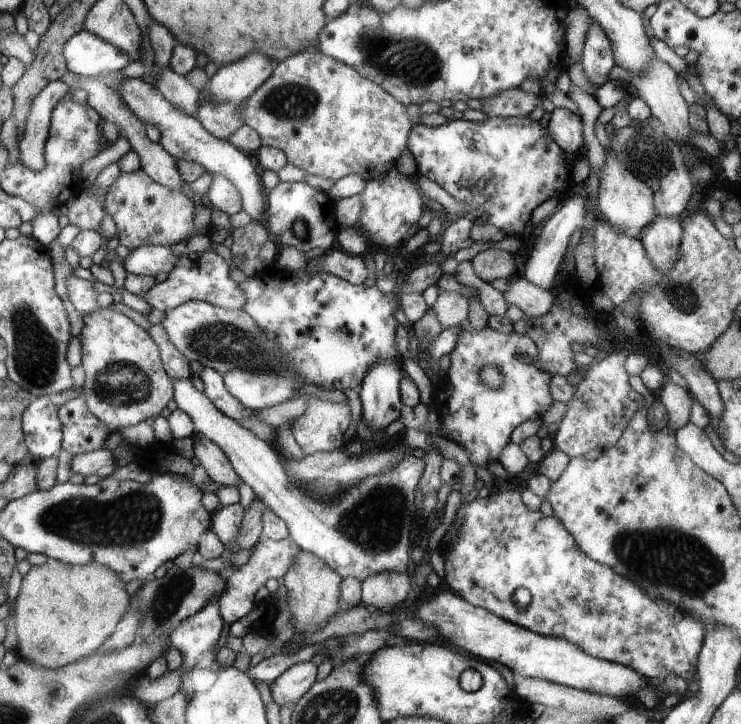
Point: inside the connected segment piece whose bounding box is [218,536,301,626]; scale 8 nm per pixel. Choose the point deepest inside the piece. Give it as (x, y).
(269, 559)

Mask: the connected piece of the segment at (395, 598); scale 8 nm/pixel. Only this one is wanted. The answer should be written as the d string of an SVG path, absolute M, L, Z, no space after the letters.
M382 572L361 581L361 604L389 613L413 592L410 572Z

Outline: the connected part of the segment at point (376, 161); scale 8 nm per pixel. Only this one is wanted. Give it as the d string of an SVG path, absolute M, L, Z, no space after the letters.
M320 51L295 54L288 61L275 65L272 76L246 102L245 124L258 133L262 145L282 150L288 163L302 168L306 175L314 174L334 182L352 174L360 174L368 181L394 169L400 156L406 152L413 128L400 100L377 83L358 74L352 66Z

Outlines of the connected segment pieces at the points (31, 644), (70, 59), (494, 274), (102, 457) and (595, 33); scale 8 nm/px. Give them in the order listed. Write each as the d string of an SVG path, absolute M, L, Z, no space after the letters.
M48 557L48 562L32 565L23 577L20 592L14 604L13 623L18 644L16 654L28 662L46 667L46 670L61 669L62 666L90 656L123 620L129 609L130 598L124 580L114 570L99 564L70 565Z
M80 31L67 40L62 46L62 56L68 71L82 76L119 72L130 64L110 42L87 31Z
M494 246L478 252L478 254L471 259L471 262L478 278L489 283L492 282L492 280L498 280L498 278L508 279L512 277L515 272L518 272L516 260L509 251Z
M108 449L74 453L70 462L71 474L81 474L84 478L90 474L107 478L118 468L121 467L116 462L115 453Z
M592 22L586 32L580 64L584 68L588 82L594 88L599 88L609 81L610 76L608 74L616 65L611 42L596 22Z

